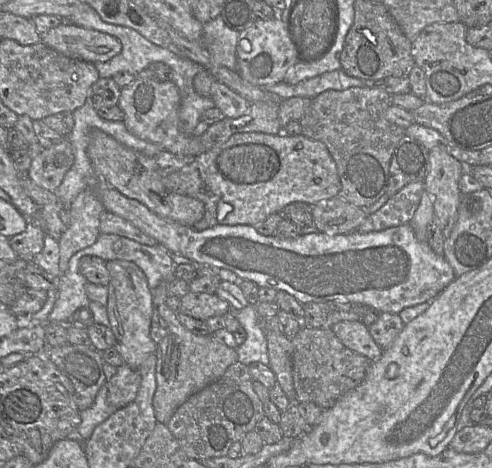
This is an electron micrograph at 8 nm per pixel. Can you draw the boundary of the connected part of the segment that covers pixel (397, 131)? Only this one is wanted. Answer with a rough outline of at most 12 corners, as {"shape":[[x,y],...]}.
{"shape":[[377,87],[327,90],[300,119],[325,144],[338,197],[385,194],[405,128]]}

